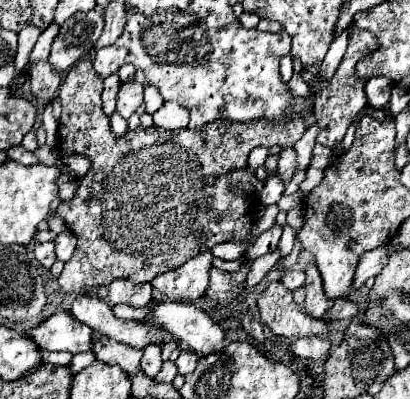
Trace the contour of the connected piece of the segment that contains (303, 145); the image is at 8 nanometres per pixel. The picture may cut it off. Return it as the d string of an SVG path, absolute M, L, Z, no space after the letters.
M313 122L313 126L307 126L303 138L293 146L297 150L297 168L309 166L311 152L313 152L313 146L317 142L317 134L319 134L319 126L317 126L317 122Z

